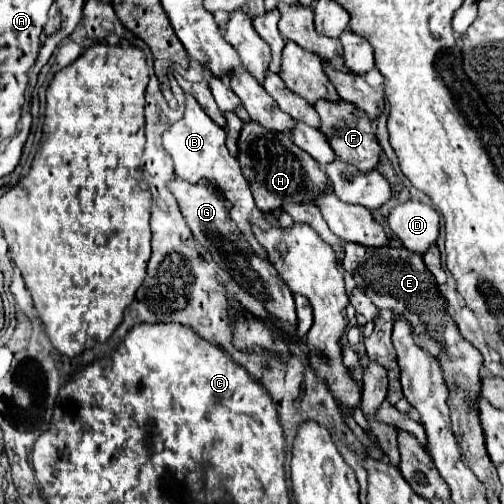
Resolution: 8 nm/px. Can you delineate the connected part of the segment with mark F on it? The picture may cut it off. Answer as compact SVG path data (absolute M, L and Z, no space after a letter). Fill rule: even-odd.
M318 100L314 104L318 116L320 116L320 132L326 136L328 144L332 146L336 158L350 162L354 166L358 166L362 172L368 172L376 166L378 156L382 152L378 140L376 140L376 124L366 116L364 110L360 110L358 106L346 102L346 100Z

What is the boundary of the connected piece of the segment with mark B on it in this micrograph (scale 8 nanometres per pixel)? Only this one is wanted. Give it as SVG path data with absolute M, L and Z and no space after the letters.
M186 94L186 110L184 110L184 116L180 120L176 120L162 136L162 146L164 150L172 156L174 160L174 172L188 180L188 182L198 182L200 178L206 178L210 180L210 184L214 184L216 188L220 188L220 192L224 194L226 200L232 202L232 208L230 208L230 216L232 220L236 222L236 226L240 228L240 232L244 234L244 238L250 242L250 246L254 246L254 250L266 258L266 252L262 252L262 246L254 240L254 234L250 230L250 224L258 224L260 228L270 228L270 224L266 222L264 214L256 208L254 204L254 198L252 198L252 192L250 192L250 186L246 182L246 178L242 176L242 170L240 170L240 164L238 160L228 152L226 144L224 144L224 138L226 138L226 132L224 128L220 128L202 108L200 104L194 100L192 94Z

